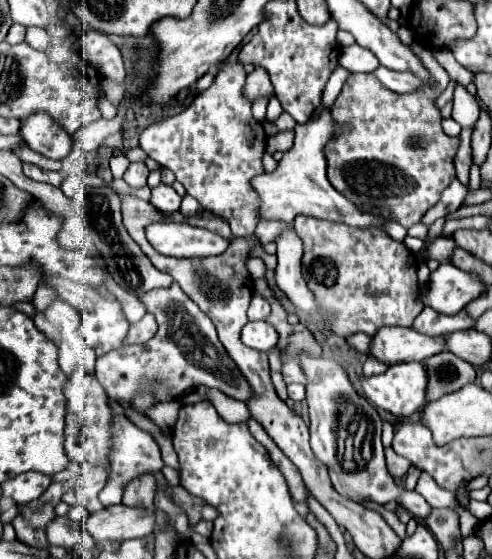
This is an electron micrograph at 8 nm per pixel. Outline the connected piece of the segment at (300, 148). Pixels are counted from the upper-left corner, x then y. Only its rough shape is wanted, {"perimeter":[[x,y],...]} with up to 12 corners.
{"perimeter":[[330,108],[298,124],[278,168],[256,176],[262,218],[298,214],[386,230],[328,182]]}

